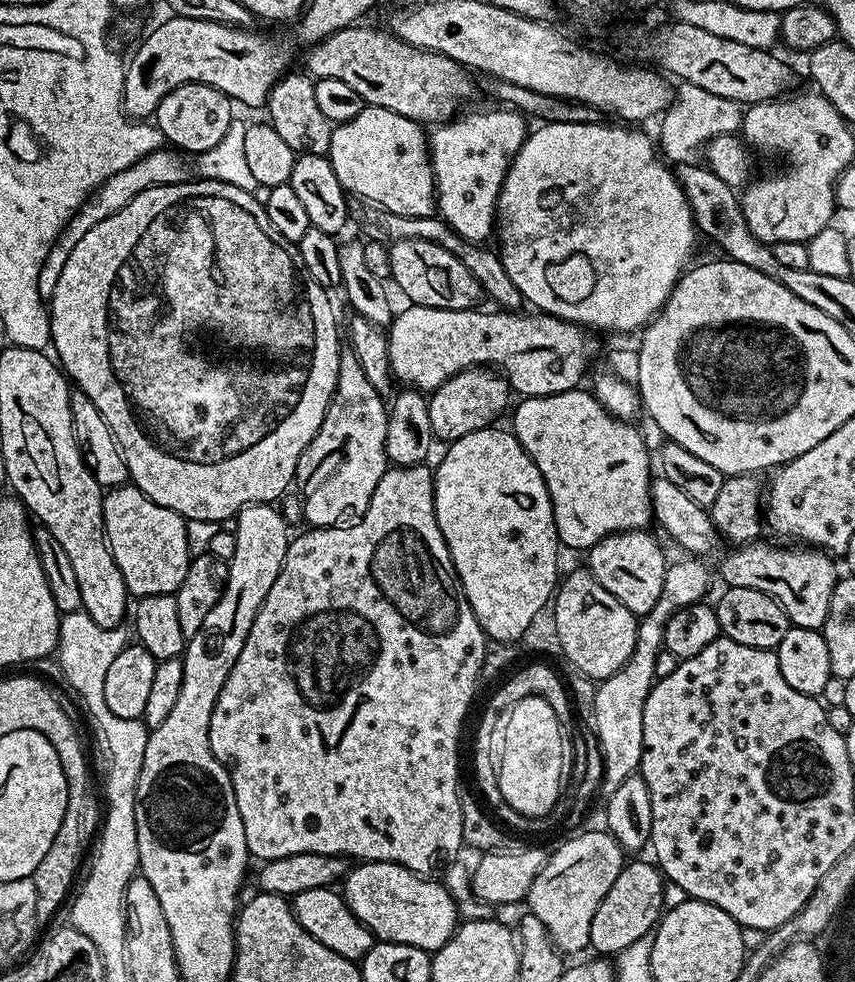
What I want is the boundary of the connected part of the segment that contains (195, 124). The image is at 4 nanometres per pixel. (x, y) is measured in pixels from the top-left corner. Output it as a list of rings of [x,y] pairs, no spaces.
[[[183,84],[162,98],[154,123],[173,149],[184,154],[199,154],[210,150],[210,146],[218,146],[218,142],[226,138],[226,130],[230,130],[234,122],[232,108],[234,109],[233,101],[222,94],[222,90],[214,90],[214,86]]]

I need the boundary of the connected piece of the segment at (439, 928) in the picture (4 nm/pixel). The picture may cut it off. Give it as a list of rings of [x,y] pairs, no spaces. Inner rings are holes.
[[[381,860],[357,863],[342,881],[342,895],[346,906],[350,906],[377,941],[418,946],[424,952],[435,954],[458,927],[456,903],[443,883],[419,876],[401,864]]]

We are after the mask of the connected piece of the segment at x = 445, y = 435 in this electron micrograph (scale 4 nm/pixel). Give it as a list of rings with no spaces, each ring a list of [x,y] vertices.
[[[481,366],[479,368],[467,368],[454,378],[450,378],[438,386],[435,392],[427,397],[430,424],[437,441],[451,442],[458,438],[466,438],[466,434],[474,434],[474,430],[493,427],[500,415],[507,413],[510,389],[507,380],[494,368]]]

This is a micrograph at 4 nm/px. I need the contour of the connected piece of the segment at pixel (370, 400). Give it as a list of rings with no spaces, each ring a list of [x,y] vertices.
[[[351,350],[340,353],[340,369],[338,382],[332,395],[330,406],[324,415],[322,426],[314,439],[308,442],[306,450],[300,455],[296,467],[295,483],[300,484],[298,495],[302,501],[302,516],[314,528],[330,528],[347,521],[349,518],[359,518],[370,506],[370,498],[382,478],[382,474],[390,467],[390,461],[385,452],[387,422],[389,409],[385,397],[370,386],[370,378],[358,364],[358,358]]]

